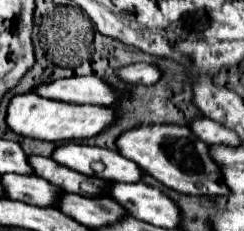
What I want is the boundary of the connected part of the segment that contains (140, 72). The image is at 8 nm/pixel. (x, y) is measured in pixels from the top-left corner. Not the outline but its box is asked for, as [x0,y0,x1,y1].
[119,63,163,85]

